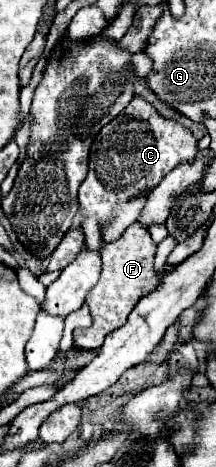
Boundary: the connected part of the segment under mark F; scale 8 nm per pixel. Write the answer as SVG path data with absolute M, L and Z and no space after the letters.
M133 223L131 227L127 227L117 241L103 245L101 277L99 277L99 283L87 293L87 301L85 301L91 309L93 325L89 329L85 329L83 335L73 333L77 347L99 349L103 339L109 333L113 333L113 329L117 329L125 323L125 319L129 317L129 311L137 305L137 299L141 299L141 295L145 295L145 293L153 291L153 287L157 287L157 283L163 279L163 275L155 275L155 271L153 271L155 249L157 249L157 245L151 241L149 231L145 227L141 227L139 223Z

